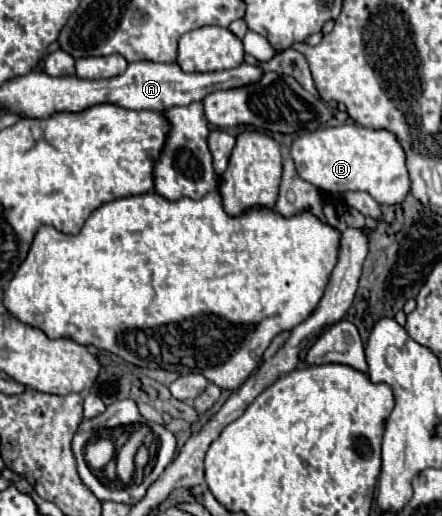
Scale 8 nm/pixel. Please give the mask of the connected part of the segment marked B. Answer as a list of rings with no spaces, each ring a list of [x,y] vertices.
[[[359,124],[321,128],[297,138],[293,142],[291,156],[295,160],[297,174],[329,194],[367,192],[379,204],[395,206],[401,204],[411,190],[405,150],[389,130],[373,130]]]

